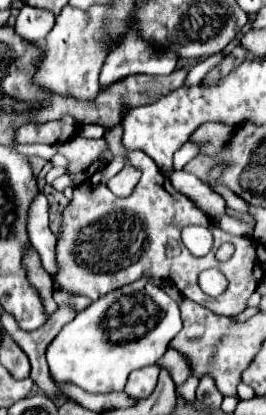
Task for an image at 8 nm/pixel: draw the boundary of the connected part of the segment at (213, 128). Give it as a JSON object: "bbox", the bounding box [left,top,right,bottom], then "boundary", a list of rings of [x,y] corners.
{"bbox":[190,125,232,155],"boundary":[[[202,125],[190,139],[194,141],[200,141],[200,137],[212,137],[212,141],[208,141],[208,145],[204,145],[204,149],[200,149],[202,153],[208,153],[208,155],[216,155],[218,151],[222,151],[228,141],[232,139],[232,127],[228,125]]]}

